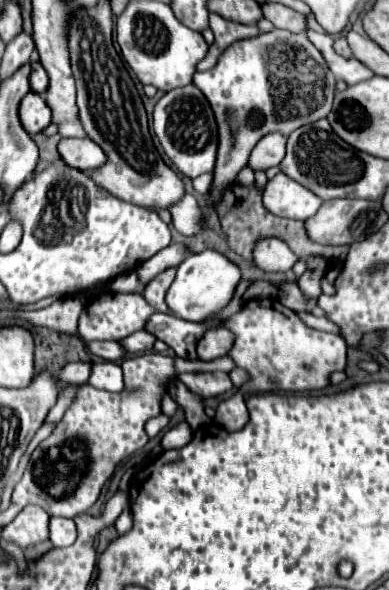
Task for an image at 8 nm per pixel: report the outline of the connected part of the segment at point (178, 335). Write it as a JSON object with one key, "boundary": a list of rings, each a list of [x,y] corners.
{"boundary":[[[154,313],[152,321],[148,321],[146,331],[156,333],[156,337],[172,347],[178,357],[196,359],[196,343],[206,331],[216,329],[218,325],[220,321],[216,319],[216,315],[210,315],[200,323],[190,323],[170,313]]]}

